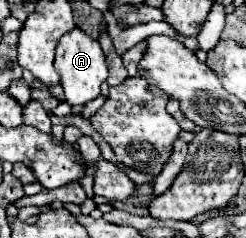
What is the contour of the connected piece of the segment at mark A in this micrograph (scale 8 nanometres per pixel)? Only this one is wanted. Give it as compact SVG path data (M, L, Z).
M78 28L64 34L64 38L60 40L60 44L56 48L54 66L56 66L56 70L62 78L64 96L66 96L66 102L70 106L86 104L88 100L96 98L100 94L102 82L106 82L106 78L108 78L108 66L106 66L106 58L104 58L104 52L102 52L100 44L96 40L92 40L90 36L86 36Z

